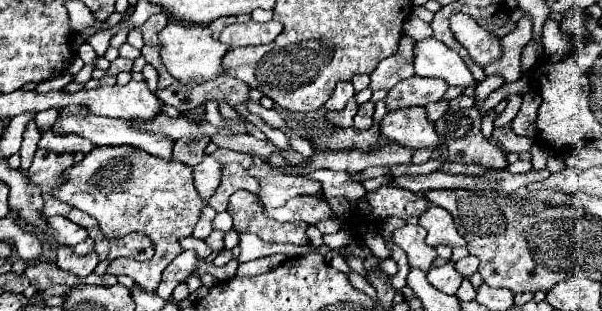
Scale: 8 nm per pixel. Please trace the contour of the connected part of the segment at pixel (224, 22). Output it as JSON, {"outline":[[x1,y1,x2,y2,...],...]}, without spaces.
{"outline":[[224,16,224,18,218,18,218,20,210,22,210,30,212,30,214,40,216,40,216,38,220,36,220,32,222,32,228,24,232,24,232,22,236,22,236,18,234,18,234,16]]}

